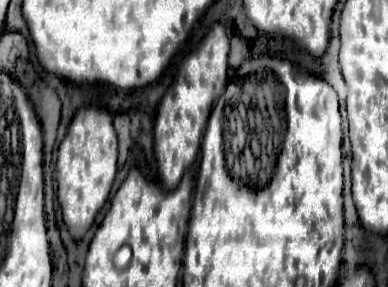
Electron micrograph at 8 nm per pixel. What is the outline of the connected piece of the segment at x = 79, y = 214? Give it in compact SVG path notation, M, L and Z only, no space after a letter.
M98 108L78 110L68 128L66 138L58 148L56 158L58 204L62 208L64 224L74 240L82 240L82 236L88 232L94 218L106 204L118 170L116 162L118 162L118 140L112 126L112 116L106 110Z

